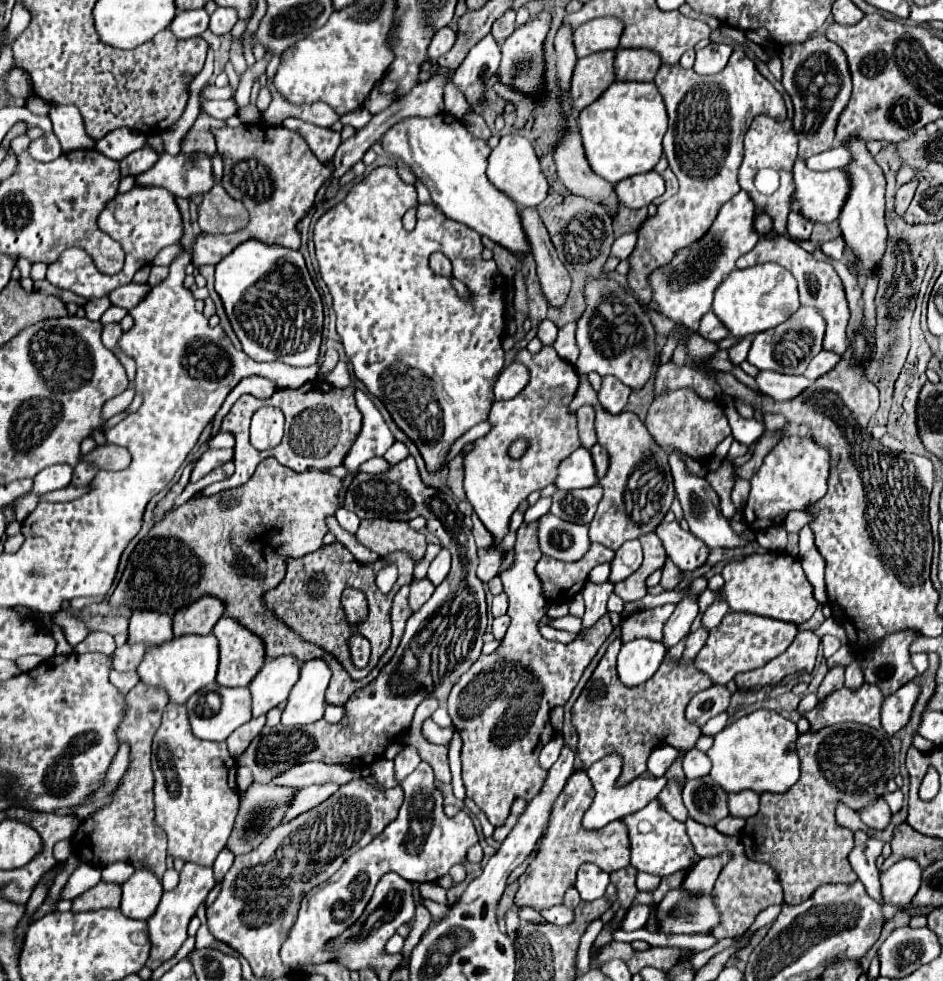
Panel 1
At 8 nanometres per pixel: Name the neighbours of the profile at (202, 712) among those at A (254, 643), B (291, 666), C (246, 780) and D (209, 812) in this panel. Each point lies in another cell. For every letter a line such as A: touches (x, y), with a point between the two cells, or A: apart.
A: touches (229, 686)
B: touches (251, 700)
C: apart
D: touches (192, 731)

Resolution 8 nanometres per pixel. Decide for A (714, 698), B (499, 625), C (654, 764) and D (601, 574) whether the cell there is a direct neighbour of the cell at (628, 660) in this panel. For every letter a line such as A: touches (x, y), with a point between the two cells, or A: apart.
A: apart
B: apart
C: apart
D: apart

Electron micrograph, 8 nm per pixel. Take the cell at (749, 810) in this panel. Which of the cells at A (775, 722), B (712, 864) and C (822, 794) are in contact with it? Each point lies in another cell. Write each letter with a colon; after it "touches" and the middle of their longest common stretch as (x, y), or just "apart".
A: touches (743, 790)
B: apart
C: touches (758, 808)

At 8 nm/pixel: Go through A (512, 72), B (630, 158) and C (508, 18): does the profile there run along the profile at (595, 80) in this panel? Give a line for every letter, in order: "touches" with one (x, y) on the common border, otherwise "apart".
A: apart
B: touches (597, 98)
C: apart

